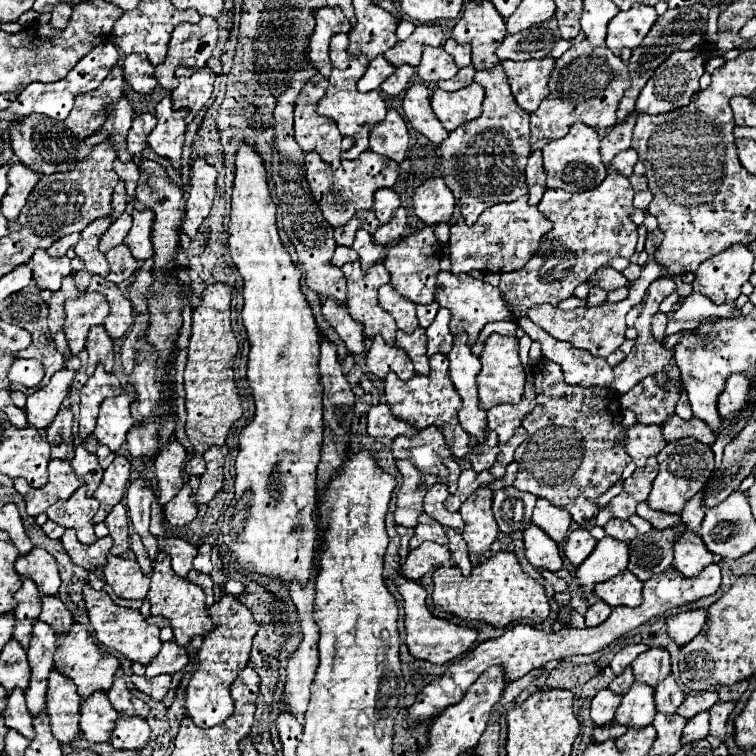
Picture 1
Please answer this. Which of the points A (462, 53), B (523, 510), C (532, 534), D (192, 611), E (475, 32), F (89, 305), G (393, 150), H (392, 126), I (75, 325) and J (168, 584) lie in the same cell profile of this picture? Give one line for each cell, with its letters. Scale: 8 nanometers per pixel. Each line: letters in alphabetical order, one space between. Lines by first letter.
A
B
C
D J
E
F I
G H

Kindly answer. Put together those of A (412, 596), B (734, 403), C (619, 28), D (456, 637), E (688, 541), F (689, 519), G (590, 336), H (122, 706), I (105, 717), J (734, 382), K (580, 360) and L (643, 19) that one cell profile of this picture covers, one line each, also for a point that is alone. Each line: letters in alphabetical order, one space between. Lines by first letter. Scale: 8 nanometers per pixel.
A D
B J
C L
E
F
G
H
I
K

